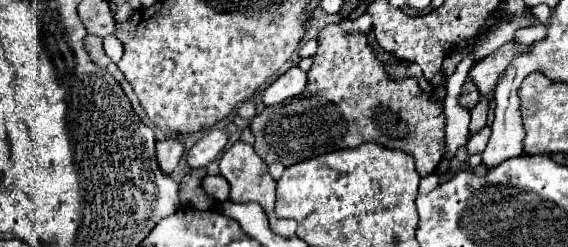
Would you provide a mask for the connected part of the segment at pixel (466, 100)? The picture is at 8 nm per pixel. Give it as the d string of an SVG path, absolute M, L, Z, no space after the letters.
M465 83L463 85L463 91L461 91L461 97L459 97L459 103L465 107L465 109L473 109L479 101L479 91L473 83Z

